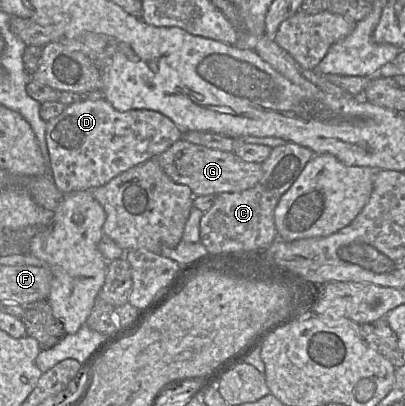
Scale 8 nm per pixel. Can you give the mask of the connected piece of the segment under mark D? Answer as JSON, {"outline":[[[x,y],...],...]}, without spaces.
{"outline":[[[84,99],[68,105],[59,116],[46,123],[50,175],[56,187],[64,195],[78,191],[92,191],[102,187],[121,173],[148,160],[156,159],[183,138],[183,131],[167,116],[147,109],[121,112],[114,109],[105,99]]]}

